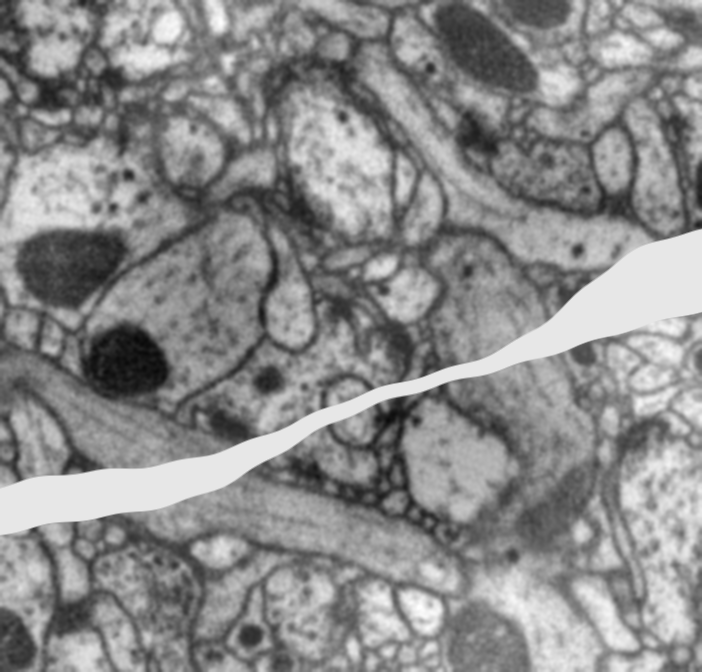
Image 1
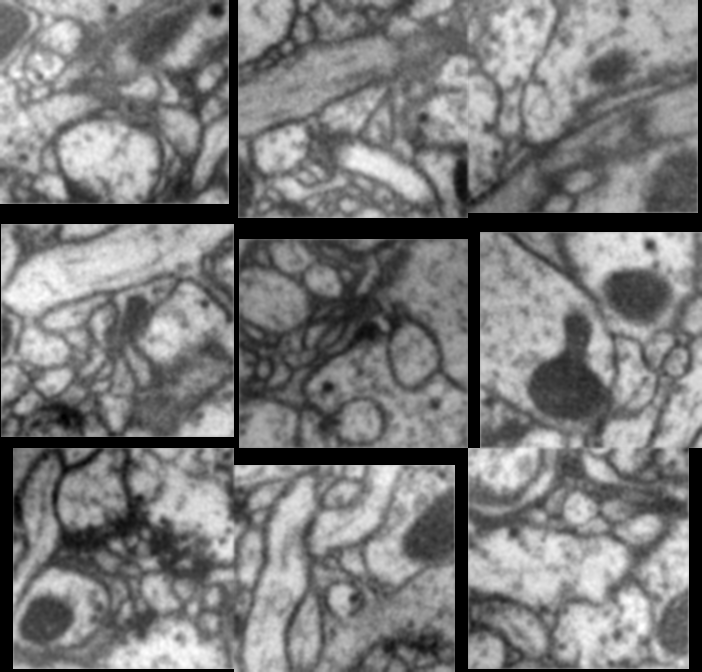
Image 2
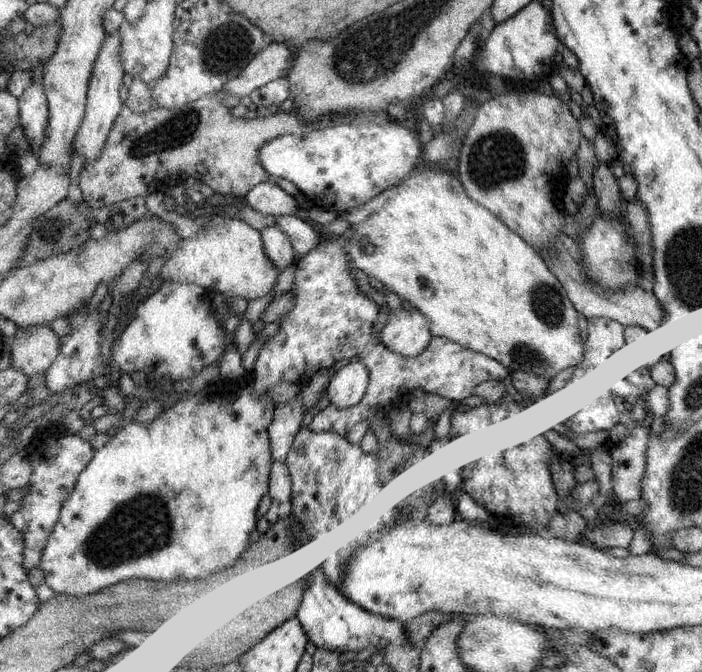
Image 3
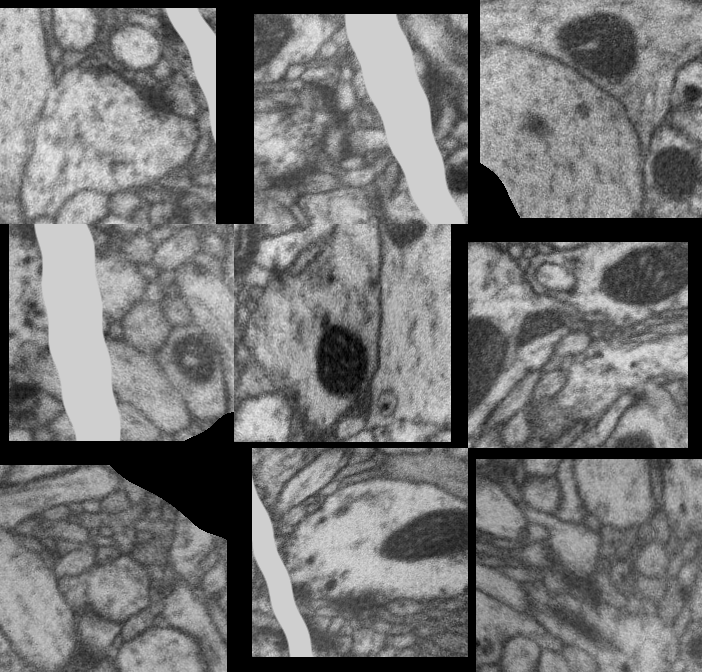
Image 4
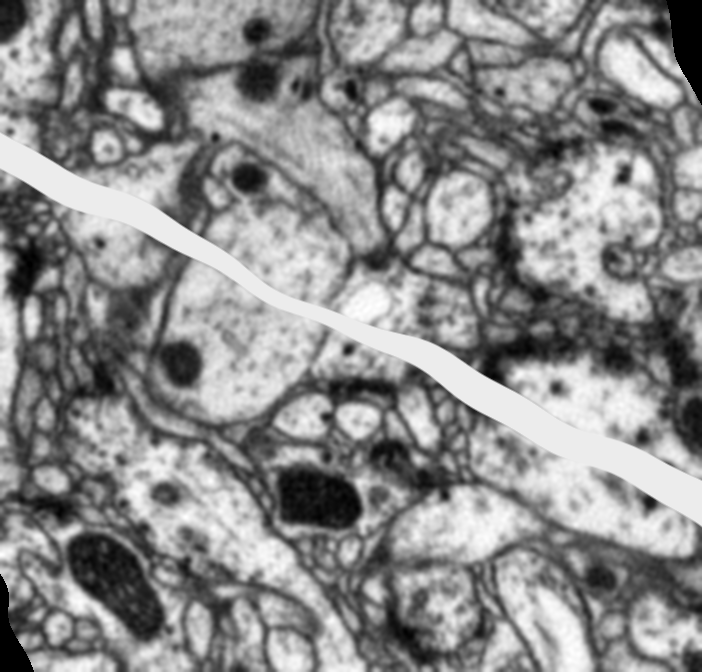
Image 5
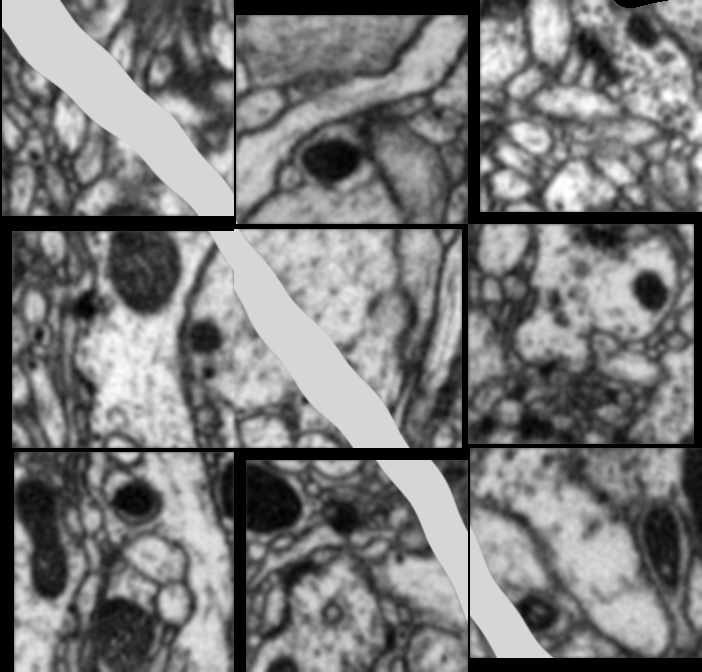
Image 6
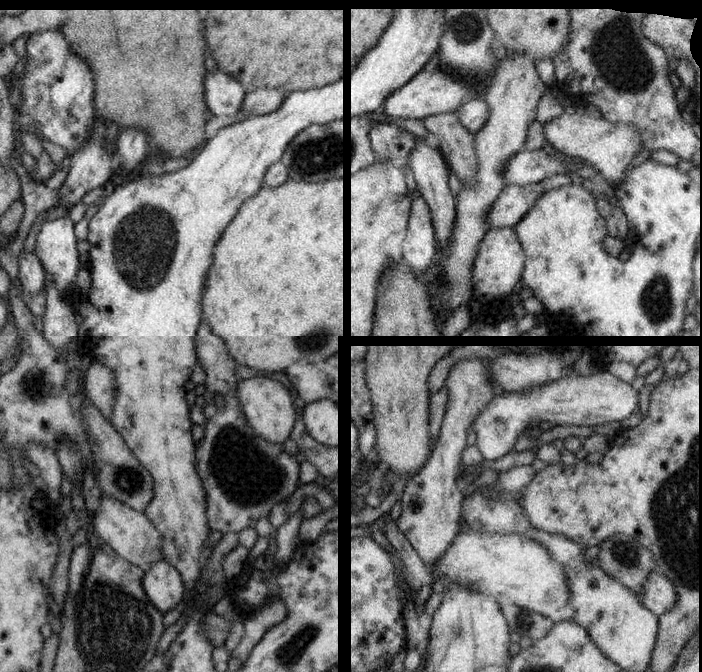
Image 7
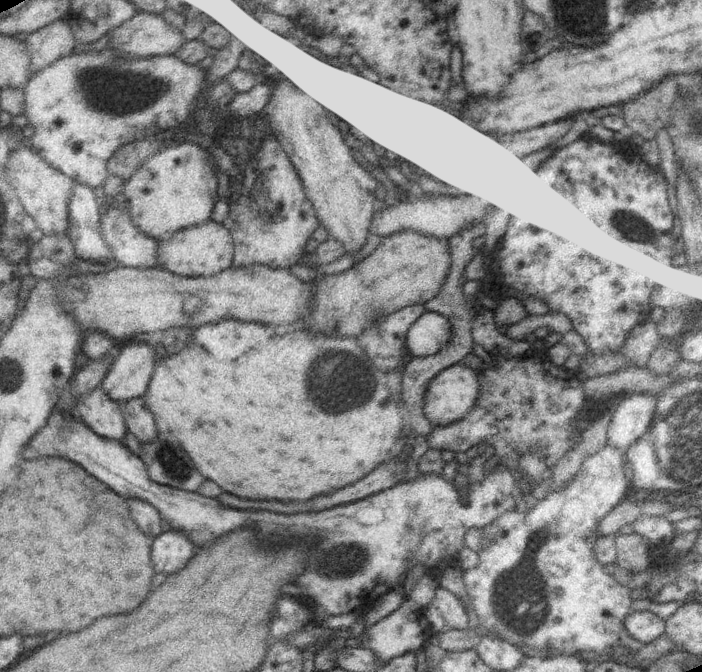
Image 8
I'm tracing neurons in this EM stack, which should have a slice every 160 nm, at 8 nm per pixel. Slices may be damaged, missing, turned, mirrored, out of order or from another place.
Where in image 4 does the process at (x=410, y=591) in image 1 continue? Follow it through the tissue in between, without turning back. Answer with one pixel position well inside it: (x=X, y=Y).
(x=167, y=661)

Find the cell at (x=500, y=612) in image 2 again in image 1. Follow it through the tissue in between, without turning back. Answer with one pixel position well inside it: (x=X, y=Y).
(x=225, y=599)

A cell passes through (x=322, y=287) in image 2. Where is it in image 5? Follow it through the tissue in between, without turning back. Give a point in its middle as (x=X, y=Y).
(x=395, y=205)

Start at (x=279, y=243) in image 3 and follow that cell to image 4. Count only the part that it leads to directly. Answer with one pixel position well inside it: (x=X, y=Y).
(x=83, y=210)

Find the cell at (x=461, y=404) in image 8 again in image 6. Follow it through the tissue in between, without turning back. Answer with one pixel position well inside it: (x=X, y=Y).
(x=268, y=438)

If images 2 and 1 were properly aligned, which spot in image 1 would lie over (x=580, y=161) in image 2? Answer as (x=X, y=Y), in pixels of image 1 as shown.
(x=593, y=652)

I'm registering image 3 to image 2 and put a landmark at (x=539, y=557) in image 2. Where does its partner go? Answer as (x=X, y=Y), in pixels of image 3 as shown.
(x=564, y=573)

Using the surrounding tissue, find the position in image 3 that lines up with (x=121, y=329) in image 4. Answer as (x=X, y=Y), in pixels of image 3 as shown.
(x=44, y=324)

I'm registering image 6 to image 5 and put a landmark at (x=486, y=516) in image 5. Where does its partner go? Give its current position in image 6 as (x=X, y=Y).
(x=417, y=580)

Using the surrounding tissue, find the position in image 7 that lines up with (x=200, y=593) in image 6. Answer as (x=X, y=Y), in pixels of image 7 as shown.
(x=191, y=593)

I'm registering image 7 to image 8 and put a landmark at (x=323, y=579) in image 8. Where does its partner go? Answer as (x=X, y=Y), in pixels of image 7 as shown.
(x=139, y=224)

